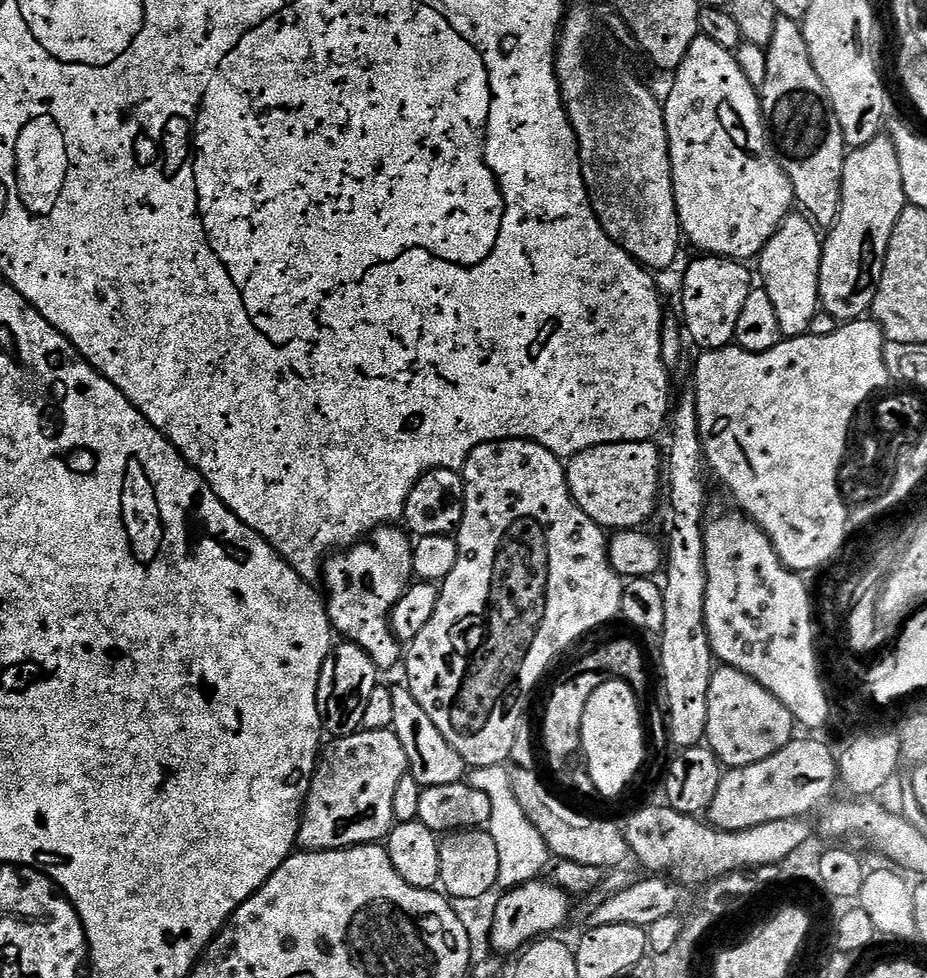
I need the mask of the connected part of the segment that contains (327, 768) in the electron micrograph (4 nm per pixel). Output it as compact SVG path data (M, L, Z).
M361 730L333 739L331 743L320 753L316 774L304 799L300 829L296 835L299 847L309 852L322 852L325 848L353 848L359 844L383 841L394 827L394 790L398 790L398 782L409 775L406 750L402 750L402 742L398 742L396 733L391 730Z

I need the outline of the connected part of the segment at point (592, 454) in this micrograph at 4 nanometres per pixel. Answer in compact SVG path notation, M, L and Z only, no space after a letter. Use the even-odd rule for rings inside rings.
M639 440L638 442L618 442L617 444L603 444L594 446L590 450L580 452L567 461L566 471L568 474L568 488L572 492L572 497L576 500L576 505L584 511L594 521L605 530L636 530L651 518L656 512L656 499L662 496L662 452L655 448L652 440Z

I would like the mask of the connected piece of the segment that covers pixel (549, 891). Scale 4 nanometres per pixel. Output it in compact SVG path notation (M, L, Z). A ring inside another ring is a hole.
M544 878L507 889L494 912L491 947L497 953L498 951L519 953L537 938L555 933L552 931L562 927L570 916L570 901L572 901L570 894Z

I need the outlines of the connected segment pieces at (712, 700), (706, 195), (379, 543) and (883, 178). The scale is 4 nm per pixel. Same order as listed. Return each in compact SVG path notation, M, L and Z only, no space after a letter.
M720 666L710 678L708 695L707 747L712 749L725 769L750 766L770 758L794 738L794 721L790 710L763 688L754 678L742 674L737 668Z
M697 36L695 42L690 46L690 50L686 54L686 58L677 66L674 75L671 77L672 80L672 89L668 92L668 97L663 97L662 103L664 106L664 121L666 122L666 134L668 135L668 145L670 146L670 162L672 163L672 185L674 186L674 198L676 199L676 213L680 219L680 230L681 233L686 237L687 243L688 240L693 244L694 247L700 248L701 253L707 254L709 256L727 256L730 260L739 260L741 262L748 262L752 259L759 257L761 250L766 246L766 242L770 240L772 235L778 230L778 226L790 215L794 208L794 197L792 194L792 183L788 175L782 170L780 161L776 159L775 151L770 143L769 133L766 131L766 125L764 123L764 113L760 111L760 98L757 92L757 89L752 87L752 84L746 78L746 74L742 74L742 70L738 66L735 55L726 50L722 50L722 46L718 46L718 42L710 42L710 38L705 36Z
M385 526L369 532L352 547L329 555L322 565L323 591L333 629L339 635L341 632L347 643L366 650L380 670L396 663L397 667L402 660L402 642L392 632L390 617L398 598L414 580L412 546L413 541L403 527Z
M891 135L875 136L866 142L866 146L851 149L845 155L840 216L823 237L824 249L820 263L820 303L823 311L829 312L834 319L847 322L867 317L871 313L874 294L882 278L886 250L890 246L890 234L894 234L894 226L905 207L902 170L898 166L896 142Z

